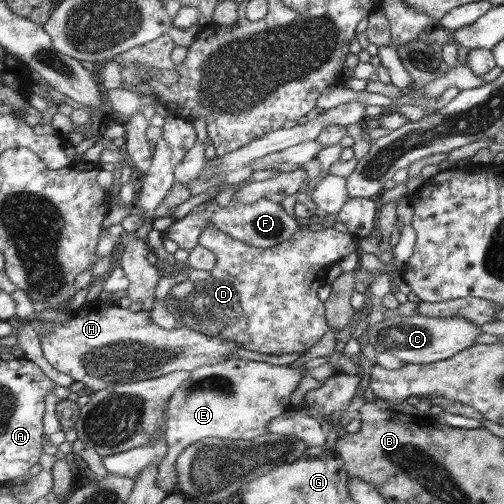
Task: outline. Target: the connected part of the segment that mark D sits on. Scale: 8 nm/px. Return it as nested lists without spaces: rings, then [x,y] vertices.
[[[208,224],[199,237],[199,244],[216,254],[216,266],[210,276],[196,284],[196,291],[185,299],[180,299],[178,318],[180,323],[194,332],[202,332],[214,338],[238,342],[246,350],[260,354],[292,354],[306,352],[326,334],[328,319],[324,316],[324,302],[318,300],[318,286],[326,285],[326,272],[332,264],[339,263],[350,252],[359,247],[358,236],[354,233],[340,232],[334,227],[323,227],[318,231],[300,229],[292,238],[270,248],[256,248],[244,244],[220,232]]]

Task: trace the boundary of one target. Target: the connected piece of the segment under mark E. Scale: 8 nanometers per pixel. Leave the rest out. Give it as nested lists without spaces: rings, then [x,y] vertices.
[[[230,357],[214,365],[202,365],[190,373],[183,386],[168,401],[164,442],[168,451],[158,464],[159,486],[174,490],[176,460],[188,446],[202,439],[252,440],[268,432],[268,422],[290,408],[290,394],[302,380],[303,366],[272,365],[268,362]]]

